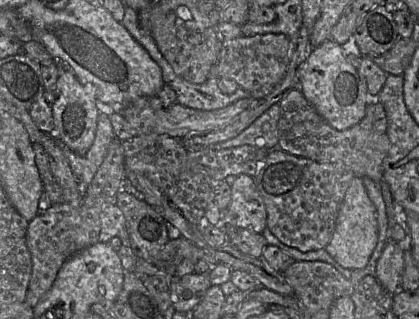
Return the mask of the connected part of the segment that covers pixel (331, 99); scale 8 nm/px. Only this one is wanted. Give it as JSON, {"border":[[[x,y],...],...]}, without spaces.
{"border":[[[326,40],[315,47],[299,65],[297,85],[319,115],[337,130],[346,130],[359,123],[371,99],[357,69],[346,59],[342,46],[333,40]]]}

